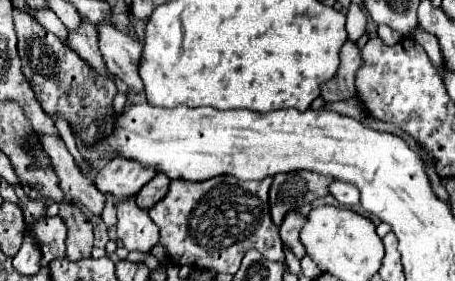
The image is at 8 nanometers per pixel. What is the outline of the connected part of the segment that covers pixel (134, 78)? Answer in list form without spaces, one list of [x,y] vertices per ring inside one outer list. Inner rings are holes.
[[[107,22],[97,28],[99,32],[99,50],[107,70],[121,78],[135,92],[143,90],[143,82],[137,74],[137,58],[141,56],[141,42],[135,42],[131,36],[119,32]]]

